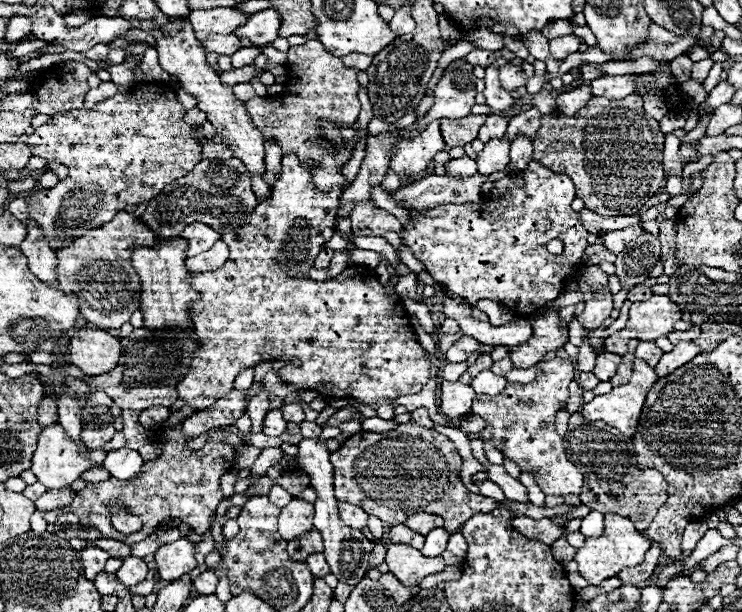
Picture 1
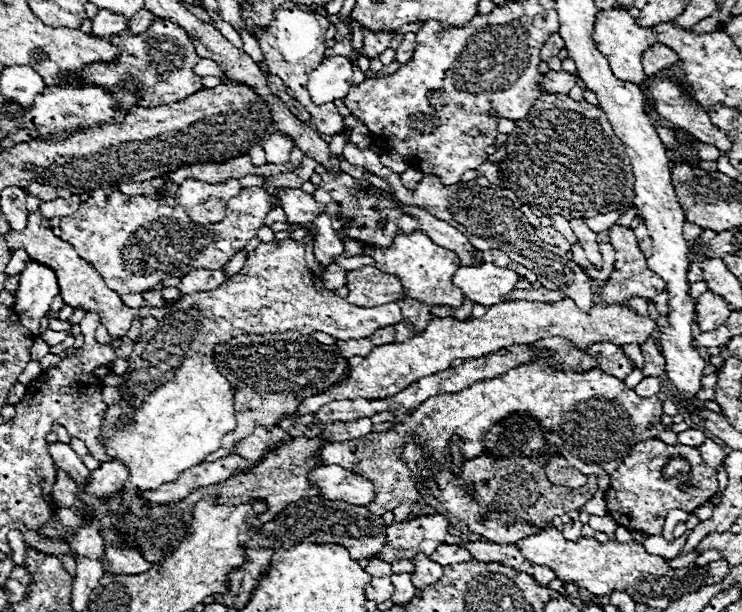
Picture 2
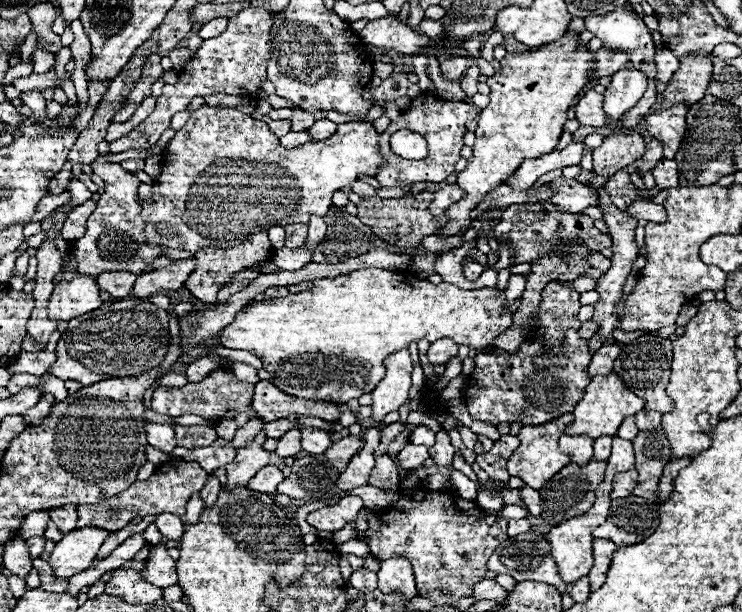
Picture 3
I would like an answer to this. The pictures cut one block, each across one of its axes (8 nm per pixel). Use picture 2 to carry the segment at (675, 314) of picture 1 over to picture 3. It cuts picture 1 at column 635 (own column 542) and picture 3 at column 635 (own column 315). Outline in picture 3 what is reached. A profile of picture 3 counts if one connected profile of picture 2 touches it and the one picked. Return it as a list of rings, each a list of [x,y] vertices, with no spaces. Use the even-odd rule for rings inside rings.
[[[610,374],[610,376],[598,376],[598,378],[592,378],[592,382],[586,386],[584,398],[574,408],[574,422],[570,422],[564,428],[564,434],[568,434],[568,436],[588,434],[594,440],[600,438],[600,436],[614,436],[618,432],[618,426],[622,424],[622,420],[626,416],[636,414],[642,408],[644,408],[644,400],[640,400],[638,396],[634,396],[622,384],[620,378],[616,378],[614,374]]]

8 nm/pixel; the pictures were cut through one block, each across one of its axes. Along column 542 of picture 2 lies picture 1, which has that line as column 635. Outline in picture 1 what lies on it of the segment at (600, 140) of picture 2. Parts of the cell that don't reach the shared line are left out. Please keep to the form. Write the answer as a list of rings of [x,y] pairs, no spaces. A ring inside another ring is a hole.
[[[632,94],[626,96],[624,100],[604,100],[604,98],[592,98],[584,108],[580,108],[580,112],[576,112],[576,116],[564,116],[558,108],[554,108],[552,112],[544,114],[540,120],[540,128],[536,132],[534,138],[534,160],[544,164],[546,168],[550,168],[552,172],[560,172],[560,174],[568,174],[576,186],[576,196],[584,200],[584,206],[600,216],[632,216],[638,214],[642,210],[642,206],[656,194],[656,190],[660,190],[662,186],[666,186],[664,180],[664,170],[662,170],[662,160],[664,160],[664,134],[660,132],[660,124],[648,116],[642,108],[642,98]]]

